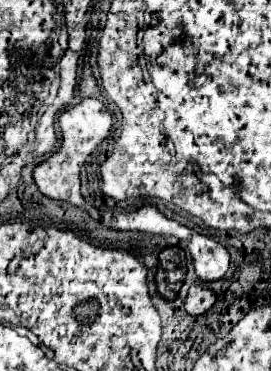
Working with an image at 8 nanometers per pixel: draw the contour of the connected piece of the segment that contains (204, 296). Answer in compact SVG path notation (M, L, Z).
M194 285L194 287L190 287L188 297L186 297L186 311L192 317L198 317L198 315L206 313L214 303L216 303L216 293L212 289Z

